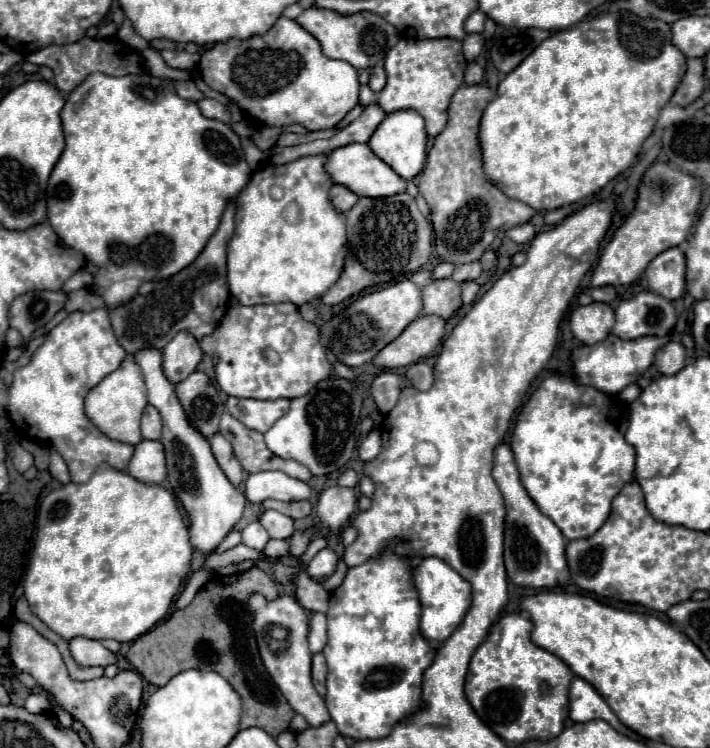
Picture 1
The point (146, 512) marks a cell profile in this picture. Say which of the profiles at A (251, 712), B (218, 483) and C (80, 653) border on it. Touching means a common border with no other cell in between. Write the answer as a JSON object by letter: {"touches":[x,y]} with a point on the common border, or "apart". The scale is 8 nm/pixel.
{"A":{"touches":[149,630]},"B":{"touches":[183,517]},"C":{"touches":[84,637]}}

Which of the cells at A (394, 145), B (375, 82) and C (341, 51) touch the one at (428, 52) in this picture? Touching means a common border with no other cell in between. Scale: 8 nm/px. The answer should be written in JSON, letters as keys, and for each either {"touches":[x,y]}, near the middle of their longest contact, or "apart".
{"A":{"touches":[419,115]},"B":{"touches":[386,78]},"C":{"touches":[385,56]}}

